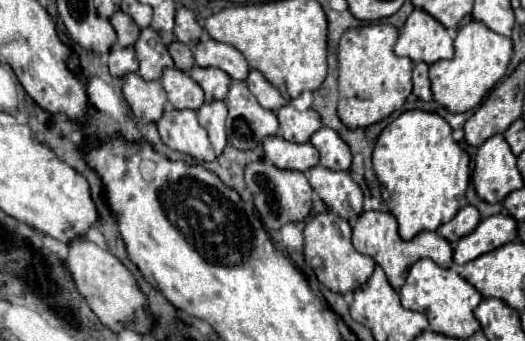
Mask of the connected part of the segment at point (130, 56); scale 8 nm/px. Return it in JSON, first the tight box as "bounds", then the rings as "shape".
{"bounds":[108,47,138,77],"shape":[[[114,47],[110,51],[108,67],[110,67],[112,77],[124,77],[128,73],[136,73],[138,71],[138,59],[134,55],[134,47],[130,47],[130,49]]]}

